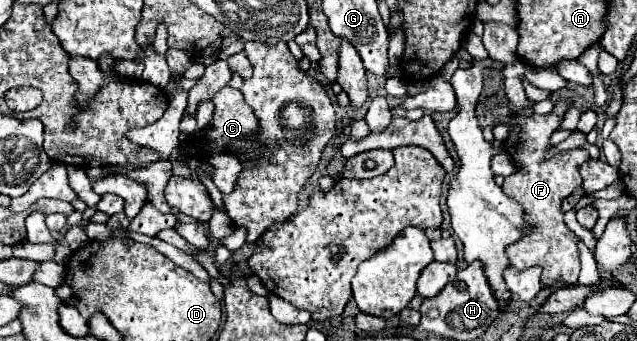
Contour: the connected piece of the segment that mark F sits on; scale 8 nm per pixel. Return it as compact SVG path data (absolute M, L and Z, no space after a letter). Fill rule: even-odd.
M558 99L554 103L554 109L552 113L548 115L512 115L506 123L508 127L508 137L504 141L504 149L514 157L516 161L516 173L514 175L508 175L504 179L504 185L502 185L502 191L514 199L516 203L522 205L524 209L524 235L506 247L506 257L508 261L516 267L516 269L526 269L526 267L532 267L532 265L540 265L544 271L542 271L542 283L544 285L556 285L556 283L576 283L578 281L578 273L580 273L580 259L578 259L578 247L576 247L576 241L578 237L564 225L564 213L560 211L560 203L564 197L568 197L576 187L582 185L582 175L580 175L580 165L586 163L590 159L588 151L578 147L578 149L570 149L570 151L564 151L564 153L556 153L554 157L546 157L552 149L550 145L550 137L552 133L560 127L562 119L564 119L564 113L572 107L572 99Z

